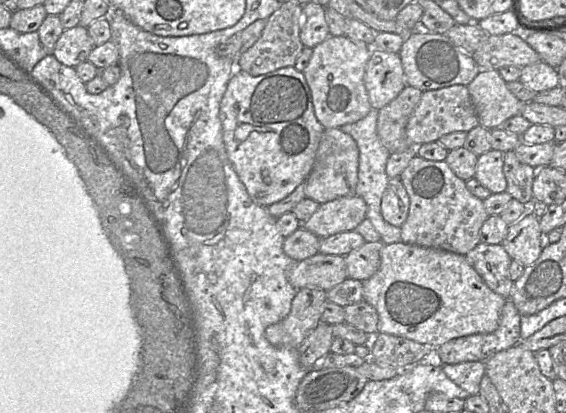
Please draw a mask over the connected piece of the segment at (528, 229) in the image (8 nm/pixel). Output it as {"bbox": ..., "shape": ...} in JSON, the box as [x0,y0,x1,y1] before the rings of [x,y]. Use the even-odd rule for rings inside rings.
{"bbox":[502,212,550,266],"shape":[[[527,212],[518,221],[509,225],[502,246],[510,258],[523,266],[533,264],[544,247],[550,244],[540,229],[540,218]]]}

